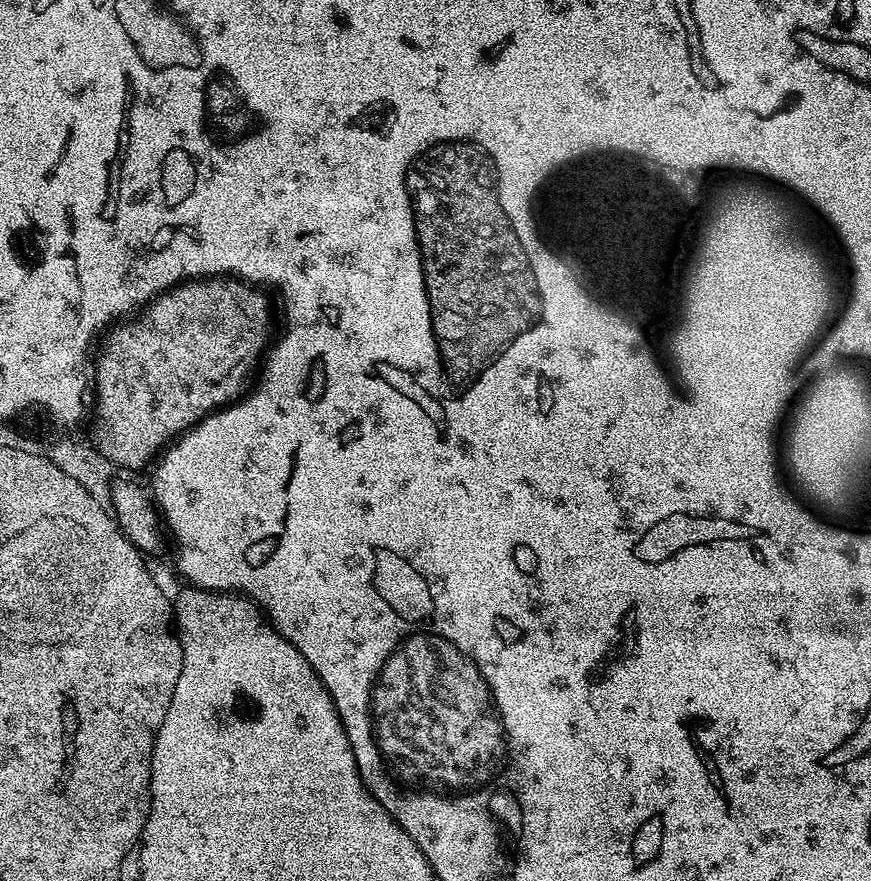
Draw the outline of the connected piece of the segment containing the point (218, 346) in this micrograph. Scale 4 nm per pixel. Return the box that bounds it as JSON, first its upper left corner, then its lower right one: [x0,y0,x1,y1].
[90,278,272,469]

